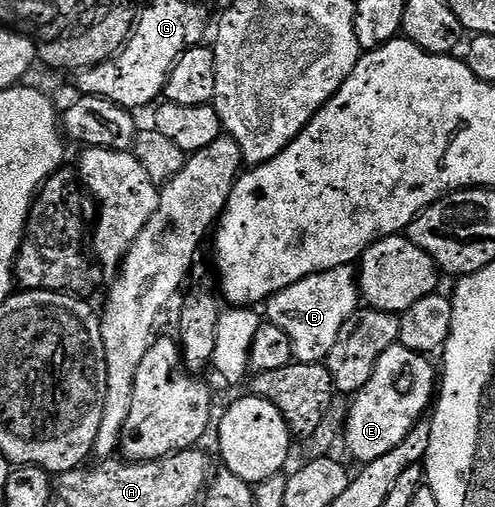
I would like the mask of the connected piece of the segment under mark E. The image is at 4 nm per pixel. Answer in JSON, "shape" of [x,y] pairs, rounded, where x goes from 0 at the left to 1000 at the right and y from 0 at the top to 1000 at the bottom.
{"shape":[[[804,679],[790,682],[770,702],[770,710],[762,710],[762,726],[745,757],[737,757],[737,765],[715,779],[701,811],[697,878],[701,876],[703,892],[725,909],[725,915],[758,911],[770,899],[778,899],[778,892],[802,884],[802,876],[820,868],[830,846],[865,815],[883,777],[883,730],[881,724],[879,730],[871,724],[871,714],[869,704]]]}

